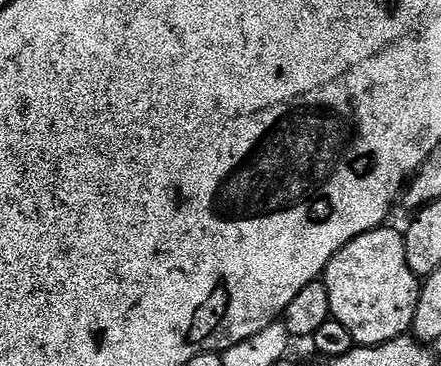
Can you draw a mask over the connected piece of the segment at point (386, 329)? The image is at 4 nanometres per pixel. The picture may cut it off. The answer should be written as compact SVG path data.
M390 227L372 229L347 243L331 259L323 280L331 299L332 320L351 331L354 345L382 345L412 330L421 281L407 267L404 236Z

